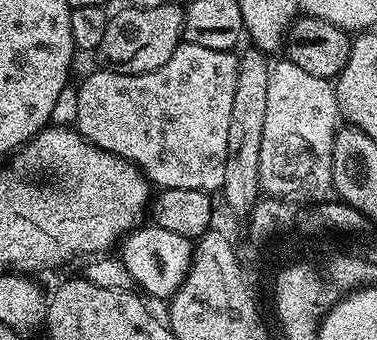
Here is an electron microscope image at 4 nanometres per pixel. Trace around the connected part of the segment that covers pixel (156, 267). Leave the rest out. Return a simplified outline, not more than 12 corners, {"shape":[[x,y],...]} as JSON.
{"shape":[[145,223],[119,256],[142,294],[169,299],[189,273],[190,238]]}

